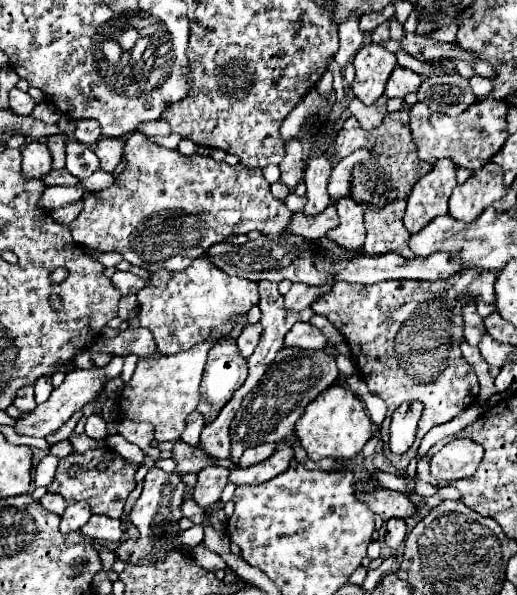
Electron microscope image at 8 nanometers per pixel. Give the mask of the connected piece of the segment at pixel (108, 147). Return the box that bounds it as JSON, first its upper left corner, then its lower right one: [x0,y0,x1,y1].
[94,137,124,173]

